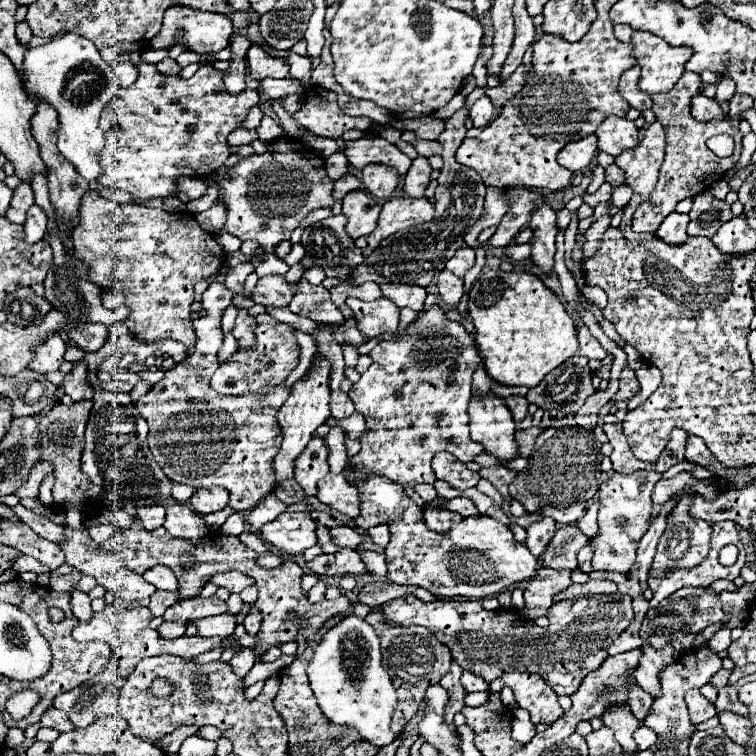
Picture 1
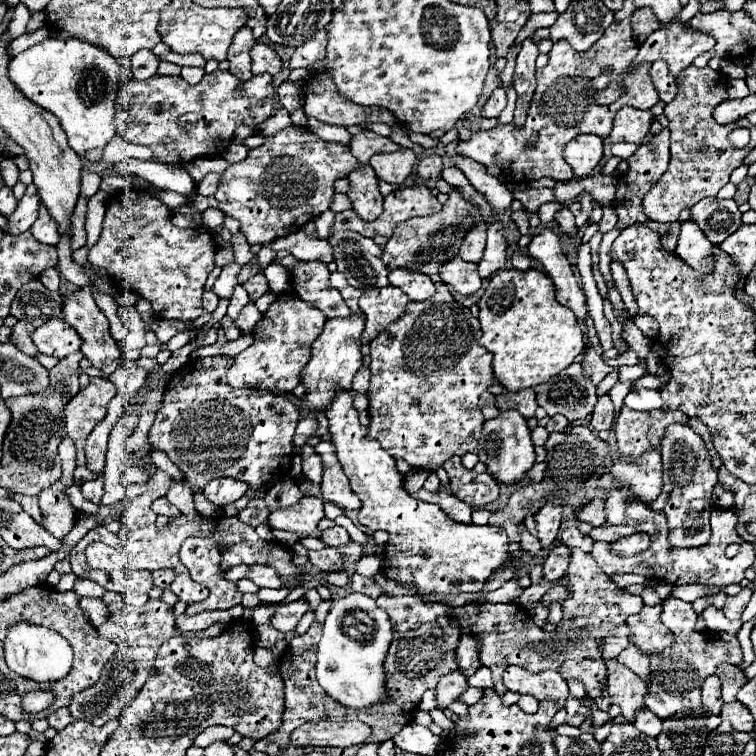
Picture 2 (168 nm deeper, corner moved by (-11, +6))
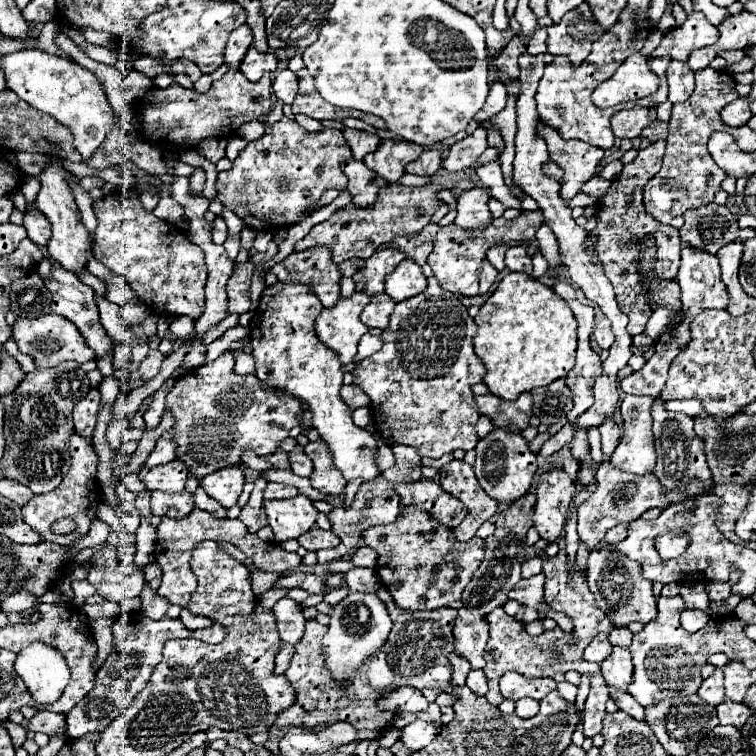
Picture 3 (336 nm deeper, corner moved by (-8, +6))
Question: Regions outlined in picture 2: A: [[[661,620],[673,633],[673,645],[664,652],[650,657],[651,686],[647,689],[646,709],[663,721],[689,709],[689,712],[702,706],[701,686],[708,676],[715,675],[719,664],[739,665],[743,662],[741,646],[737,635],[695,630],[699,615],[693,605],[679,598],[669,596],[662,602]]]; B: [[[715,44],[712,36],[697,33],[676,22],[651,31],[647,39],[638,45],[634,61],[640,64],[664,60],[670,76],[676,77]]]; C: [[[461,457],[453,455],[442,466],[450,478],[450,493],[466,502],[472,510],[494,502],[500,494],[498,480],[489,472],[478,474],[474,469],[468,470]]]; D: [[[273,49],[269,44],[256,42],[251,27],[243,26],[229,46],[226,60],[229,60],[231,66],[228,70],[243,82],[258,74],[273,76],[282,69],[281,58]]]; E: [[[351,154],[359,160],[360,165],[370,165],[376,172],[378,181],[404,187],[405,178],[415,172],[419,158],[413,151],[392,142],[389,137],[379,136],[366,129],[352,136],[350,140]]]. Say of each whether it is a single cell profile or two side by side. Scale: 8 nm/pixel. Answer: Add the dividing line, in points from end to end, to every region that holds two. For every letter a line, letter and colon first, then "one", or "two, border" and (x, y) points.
A: one
B: one
C: one
D: two, border (256, 42), (249, 52), (251, 71), (254, 74)
E: two, border (403, 149), (376, 153), (369, 160), (369, 164)

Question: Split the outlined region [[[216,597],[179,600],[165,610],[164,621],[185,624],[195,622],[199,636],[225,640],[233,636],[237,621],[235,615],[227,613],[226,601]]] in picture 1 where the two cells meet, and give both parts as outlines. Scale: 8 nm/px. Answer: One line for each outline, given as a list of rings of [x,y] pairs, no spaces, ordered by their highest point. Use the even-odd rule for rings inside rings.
[[[215,595],[211,598],[195,597],[189,600],[179,600],[165,610],[164,621],[187,624],[227,613],[226,601],[223,602],[216,597]]]
[[[220,614],[195,621],[197,634],[203,637],[219,637],[225,640],[233,636],[237,621],[233,614]]]

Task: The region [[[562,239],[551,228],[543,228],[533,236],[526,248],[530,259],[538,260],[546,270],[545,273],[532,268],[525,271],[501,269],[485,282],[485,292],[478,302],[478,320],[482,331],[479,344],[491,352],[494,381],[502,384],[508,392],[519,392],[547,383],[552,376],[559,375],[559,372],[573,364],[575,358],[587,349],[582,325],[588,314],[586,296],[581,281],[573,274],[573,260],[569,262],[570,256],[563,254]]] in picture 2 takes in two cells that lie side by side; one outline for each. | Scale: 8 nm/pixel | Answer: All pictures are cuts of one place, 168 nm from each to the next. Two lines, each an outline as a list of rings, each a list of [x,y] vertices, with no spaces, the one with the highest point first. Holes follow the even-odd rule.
[[[543,228],[533,236],[525,251],[546,270],[555,285],[558,302],[571,308],[576,318],[583,322],[588,314],[586,296],[581,281],[573,274],[573,260],[569,262],[570,256],[563,254],[562,239],[551,228]]]
[[[501,269],[494,272],[485,282],[485,292],[478,302],[481,340],[492,355],[494,381],[502,384],[508,392],[519,392],[547,383],[552,376],[575,362],[575,358],[587,349],[586,334],[582,322],[571,308],[558,302],[556,288],[547,273],[540,270]]]

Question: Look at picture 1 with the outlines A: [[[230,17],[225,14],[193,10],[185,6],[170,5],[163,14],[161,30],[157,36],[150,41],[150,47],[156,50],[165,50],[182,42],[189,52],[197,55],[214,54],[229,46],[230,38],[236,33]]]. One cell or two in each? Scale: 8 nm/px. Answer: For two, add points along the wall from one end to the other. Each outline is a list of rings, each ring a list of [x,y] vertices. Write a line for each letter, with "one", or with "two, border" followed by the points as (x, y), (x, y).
A: one

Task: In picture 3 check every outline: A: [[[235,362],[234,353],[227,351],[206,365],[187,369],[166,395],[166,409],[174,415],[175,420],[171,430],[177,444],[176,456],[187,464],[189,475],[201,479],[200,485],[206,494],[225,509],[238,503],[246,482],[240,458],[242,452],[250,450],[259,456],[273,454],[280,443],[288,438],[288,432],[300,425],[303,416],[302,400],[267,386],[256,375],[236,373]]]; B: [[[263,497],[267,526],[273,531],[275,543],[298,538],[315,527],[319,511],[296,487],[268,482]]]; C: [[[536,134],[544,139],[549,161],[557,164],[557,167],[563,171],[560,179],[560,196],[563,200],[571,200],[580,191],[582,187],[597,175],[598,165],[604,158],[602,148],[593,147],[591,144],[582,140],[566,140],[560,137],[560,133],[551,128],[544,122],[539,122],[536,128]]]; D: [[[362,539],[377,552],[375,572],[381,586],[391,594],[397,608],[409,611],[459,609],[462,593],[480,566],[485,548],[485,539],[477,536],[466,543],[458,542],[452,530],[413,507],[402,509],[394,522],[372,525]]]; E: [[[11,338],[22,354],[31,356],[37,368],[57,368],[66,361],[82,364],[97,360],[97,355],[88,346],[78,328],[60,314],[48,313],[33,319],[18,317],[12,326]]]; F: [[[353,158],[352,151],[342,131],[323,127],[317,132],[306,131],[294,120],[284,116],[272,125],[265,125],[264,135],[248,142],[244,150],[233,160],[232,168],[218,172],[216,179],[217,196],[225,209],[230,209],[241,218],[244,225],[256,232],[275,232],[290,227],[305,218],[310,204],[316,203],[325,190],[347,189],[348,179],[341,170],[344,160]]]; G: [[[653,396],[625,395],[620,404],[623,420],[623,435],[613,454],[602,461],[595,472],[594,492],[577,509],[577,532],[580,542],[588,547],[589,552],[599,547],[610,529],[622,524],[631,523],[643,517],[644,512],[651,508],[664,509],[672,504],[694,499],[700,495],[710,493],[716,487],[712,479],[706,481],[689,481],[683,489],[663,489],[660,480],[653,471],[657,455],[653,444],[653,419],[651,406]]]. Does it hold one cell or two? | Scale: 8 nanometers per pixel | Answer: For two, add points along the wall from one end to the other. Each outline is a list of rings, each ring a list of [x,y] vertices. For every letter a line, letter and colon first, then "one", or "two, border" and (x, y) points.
A: two, border (241, 465), (233, 464), (221, 467), (207, 473), (201, 479)
B: two, border (298, 493), (285, 499), (264, 499)
C: one
D: one
E: one
F: one
G: two, border (607, 459), (616, 467), (626, 471), (639, 473), (652, 471)

